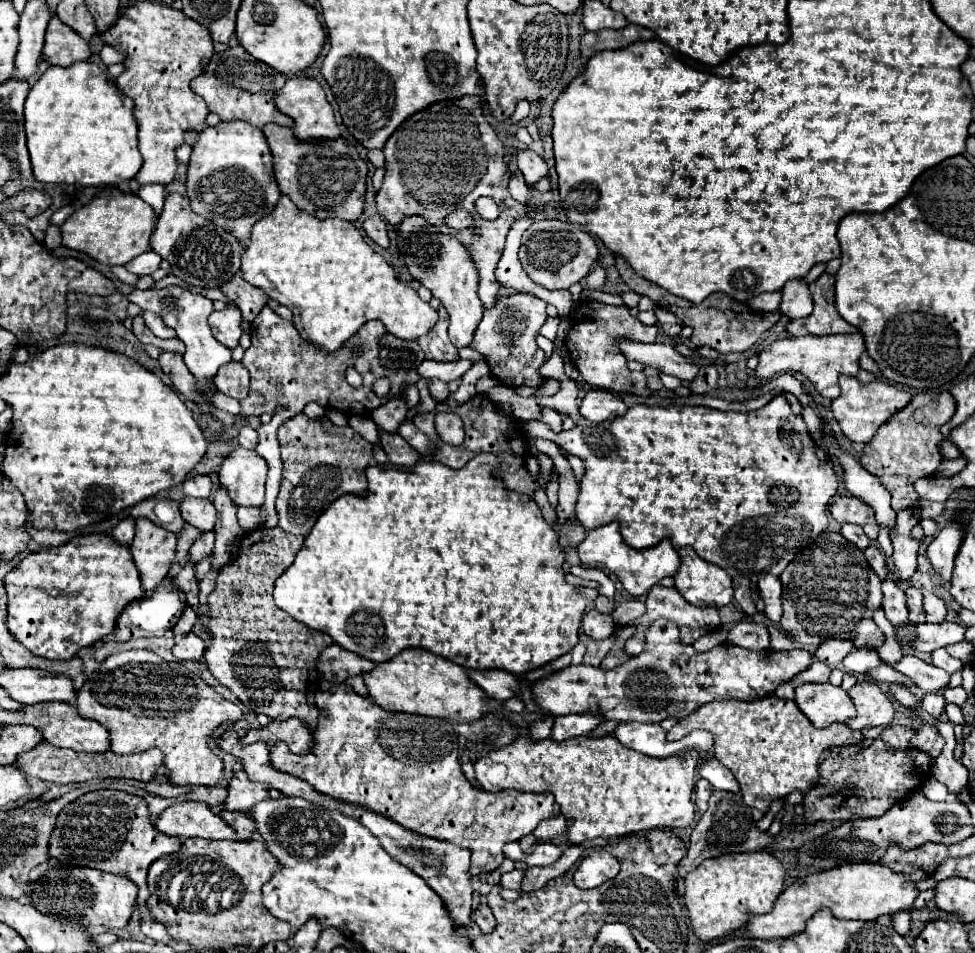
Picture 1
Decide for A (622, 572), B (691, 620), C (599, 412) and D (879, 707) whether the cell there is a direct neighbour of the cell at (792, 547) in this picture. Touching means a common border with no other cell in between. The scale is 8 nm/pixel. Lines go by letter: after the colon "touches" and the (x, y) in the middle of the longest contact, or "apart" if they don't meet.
A: touches (629, 544)
B: apart
C: touches (603, 420)
D: apart

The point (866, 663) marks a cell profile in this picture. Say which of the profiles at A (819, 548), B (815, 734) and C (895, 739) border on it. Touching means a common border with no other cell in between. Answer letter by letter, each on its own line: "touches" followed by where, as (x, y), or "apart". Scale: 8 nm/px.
A: touches (865, 647)
B: apart
C: apart

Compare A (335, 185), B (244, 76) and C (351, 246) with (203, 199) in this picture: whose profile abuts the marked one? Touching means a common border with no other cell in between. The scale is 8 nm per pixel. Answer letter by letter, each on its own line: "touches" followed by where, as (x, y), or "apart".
A: touches (272, 161)
B: touches (244, 122)
C: touches (263, 216)

